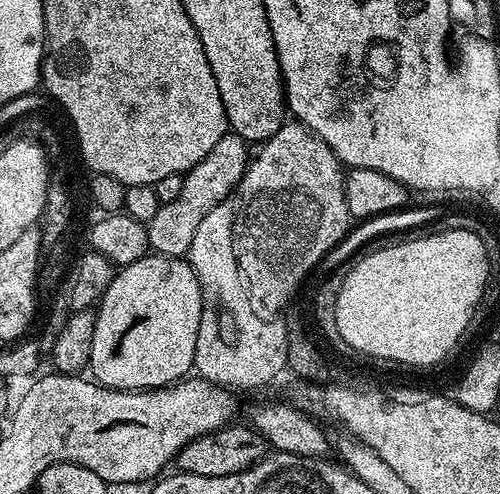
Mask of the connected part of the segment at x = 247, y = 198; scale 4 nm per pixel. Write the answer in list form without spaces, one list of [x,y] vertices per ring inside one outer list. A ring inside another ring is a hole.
[[[300,123],[282,125],[278,133],[258,149],[261,150],[258,153],[256,150],[239,186],[241,205],[239,201],[239,212],[233,222],[233,246],[241,280],[245,282],[245,292],[250,302],[266,314],[277,315],[298,296],[305,276],[313,268],[316,270],[320,266],[324,256],[351,229],[345,194],[346,170],[335,151],[331,151],[331,147],[323,139]]]

